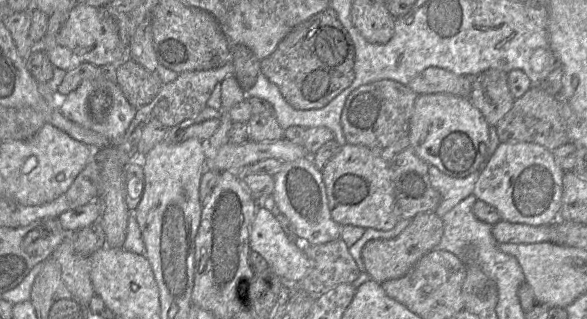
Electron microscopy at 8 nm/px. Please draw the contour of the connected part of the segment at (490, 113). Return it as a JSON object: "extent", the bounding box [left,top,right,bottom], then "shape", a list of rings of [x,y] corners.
{"extent":[469,69,515,127],"shape":[[[488,69],[473,78],[469,99],[487,123],[494,127],[515,102],[509,89],[507,73],[498,69]]]}

